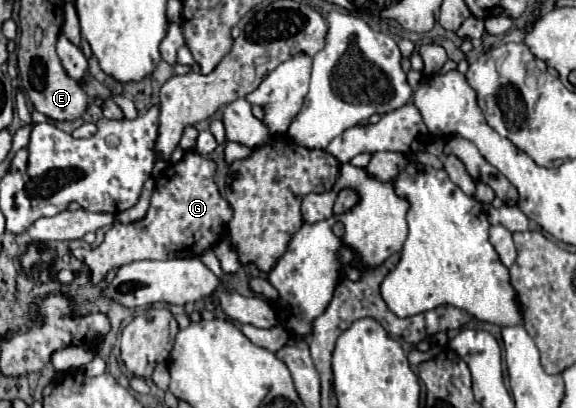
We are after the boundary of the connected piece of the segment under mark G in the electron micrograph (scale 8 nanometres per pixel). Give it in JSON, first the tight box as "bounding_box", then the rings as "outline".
{"bounding_box":[71,152,233,284],"outline":[[[187,152],[181,162],[169,164],[155,180],[155,192],[149,212],[143,220],[133,224],[113,224],[99,248],[79,248],[71,254],[91,270],[93,284],[99,282],[109,270],[125,266],[135,260],[169,260],[191,258],[203,250],[215,246],[227,230],[233,210],[227,200],[221,198],[217,184],[213,182],[215,162]]]}

